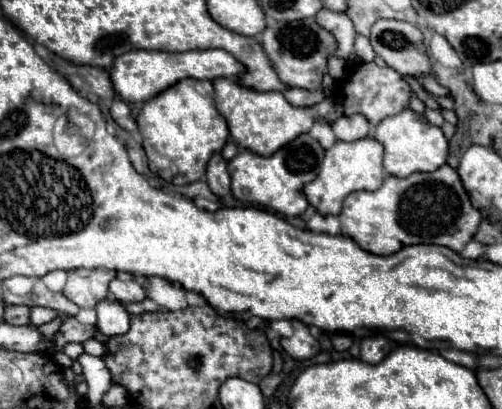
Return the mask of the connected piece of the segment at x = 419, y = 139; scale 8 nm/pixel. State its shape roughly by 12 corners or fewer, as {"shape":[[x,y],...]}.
{"shape":[[405,109],[383,119],[373,139],[393,177],[445,165],[449,143]]}

